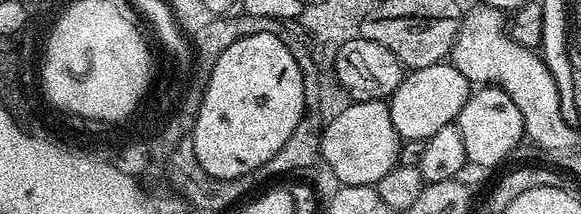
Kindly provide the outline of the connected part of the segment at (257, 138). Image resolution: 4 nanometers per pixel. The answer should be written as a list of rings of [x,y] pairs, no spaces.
[[[275,34],[244,36],[240,40],[236,40],[236,44],[232,44],[232,48],[224,48],[220,60],[216,61],[215,66],[212,68],[211,79],[208,80],[207,92],[204,94],[199,118],[193,132],[196,159],[203,166],[204,172],[208,172],[212,177],[225,179],[244,176],[246,173],[260,168],[265,161],[269,161],[272,156],[280,152],[280,148],[284,147],[285,142],[292,136],[293,129],[296,128],[299,120],[302,118],[304,108],[304,84],[302,82],[301,68],[297,66],[297,60],[293,58],[292,52],[288,50]]]

